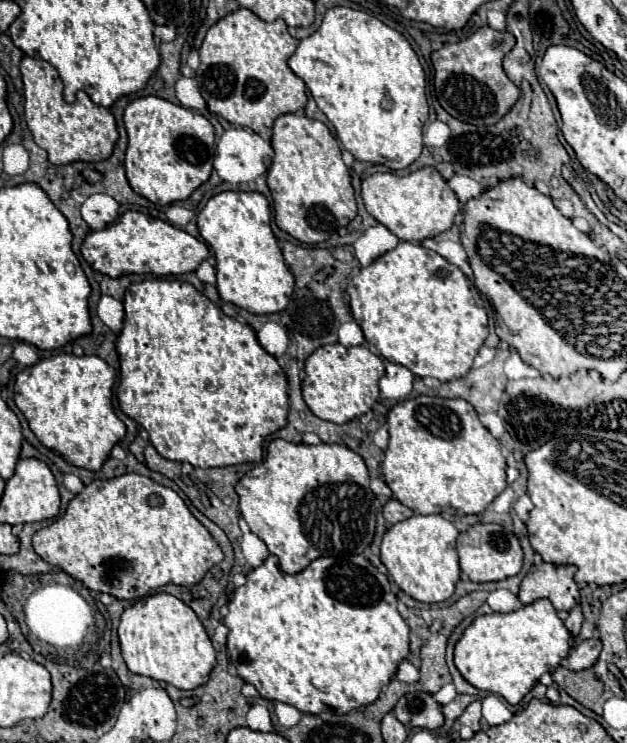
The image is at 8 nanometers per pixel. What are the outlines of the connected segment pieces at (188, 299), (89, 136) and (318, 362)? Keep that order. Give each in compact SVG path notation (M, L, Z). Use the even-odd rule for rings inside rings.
M145 279L141 283L133 283L125 293L123 305L125 305L125 321L115 341L119 361L121 361L121 383L117 387L117 399L119 399L121 411L149 433L149 441L157 449L157 453L163 455L165 459L179 461L179 463L187 461L193 467L201 467L201 469L227 467L227 465L239 465L239 463L259 463L263 459L265 437L269 433L275 433L287 423L289 397L287 397L287 379L283 375L283 369L279 367L277 359L259 345L255 331L249 325L239 323L237 319L227 317L215 303L211 303L191 283L177 281L177 279Z
M25 57L19 65L25 83L25 121L33 133L33 141L47 151L49 161L55 165L67 165L75 161L105 161L113 153L113 145L119 139L113 113L107 107L95 105L87 93L79 91L75 103L63 101L63 83L59 93L59 75L43 59Z
M341 343L323 345L305 361L303 399L307 407L325 421L347 423L367 411L379 399L379 379L385 373L385 363L365 345L345 347Z

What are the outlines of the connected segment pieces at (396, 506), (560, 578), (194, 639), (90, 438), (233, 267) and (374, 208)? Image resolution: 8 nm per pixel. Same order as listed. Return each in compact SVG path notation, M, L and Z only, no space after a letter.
M393 497L383 507L383 517L385 517L387 523L399 523L399 521L411 517L411 515L413 515L413 511L409 507L405 507L403 503L399 503L397 499L393 499Z
M533 565L519 587L519 601L529 605L541 597L549 599L557 611L569 611L579 603L579 589L573 581L575 565Z
M169 593L149 595L127 607L119 623L119 641L129 671L171 683L177 689L203 685L217 663L215 649L195 611Z
M55 355L27 367L15 379L15 405L25 415L35 437L53 451L59 451L69 465L99 471L109 459L113 445L125 437L123 421L113 413L111 395L115 369L101 357Z
M223 191L211 197L197 215L199 233L215 251L217 291L221 299L255 315L283 311L293 293L293 275L283 261L269 223L271 211L267 199L259 193Z
M423 167L409 175L373 173L363 181L361 197L365 209L393 235L417 243L451 229L455 213L459 211L459 199L447 187L447 181L439 175L439 171L433 167Z

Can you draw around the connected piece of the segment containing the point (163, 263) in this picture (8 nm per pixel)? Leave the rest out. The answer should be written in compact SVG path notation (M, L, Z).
M125 211L119 221L111 223L109 227L101 231L91 231L81 245L81 255L95 271L113 279L127 273L153 273L163 277L195 271L199 263L209 257L209 249L205 243L191 237L183 229L173 227L171 223L165 223L155 217L151 217L149 221L149 217L139 211Z

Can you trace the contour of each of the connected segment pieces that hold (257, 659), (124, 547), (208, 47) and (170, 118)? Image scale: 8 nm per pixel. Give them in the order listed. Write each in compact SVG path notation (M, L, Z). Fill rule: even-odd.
M269 555L259 567L255 567L255 569L251 569L247 573L247 583L243 587L237 587L233 591L233 597L229 601L229 615L223 619L223 623L229 629L229 635L227 635L227 651L229 651L231 663L237 669L237 675L245 683L251 683L259 691L259 695L263 699L283 701L283 703L289 703L289 705L297 707L303 713L313 713L313 715L317 715L317 713L321 713L325 709L331 709L335 713L349 713L349 711L353 711L353 709L357 709L361 705L373 703L379 697L381 689L395 675L397 665L409 653L409 625L405 623L405 619L397 611L397 597L391 591L389 579L369 559L365 559L363 555L349 557L347 561L345 559L335 559L335 557L319 557L319 559L311 561L303 571L299 571L295 575L283 573L279 569L277 557L275 555Z
M125 473L113 479L95 479L79 495L75 495L67 511L51 525L39 529L33 535L35 553L81 581L87 589L107 593L117 599L141 599L149 591L173 583L191 587L203 579L203 575L223 559L219 545L209 531L193 517L185 501L169 487L155 483L139 473Z
M245 7L219 19L199 47L201 63L195 73L209 111L229 123L249 127L269 141L273 121L279 115L301 111L307 103L303 79L287 67L293 51L295 41L283 19L267 23Z
M139 97L123 113L129 145L125 171L131 189L157 205L187 199L213 171L215 133L213 125L197 111L185 109L161 97Z

